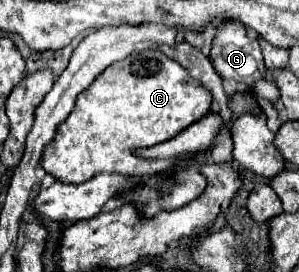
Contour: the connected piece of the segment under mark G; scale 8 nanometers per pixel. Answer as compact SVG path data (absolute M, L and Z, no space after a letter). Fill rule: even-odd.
M234 19L220 21L218 27L216 27L216 37L212 41L210 61L212 61L214 69L216 69L216 73L222 77L224 91L228 95L232 95L236 91L244 91L244 87L254 87L258 97L274 103L278 99L278 87L274 85L274 81L268 81L258 39L248 37L248 33L250 31L246 27L242 27L240 21L234 21Z

